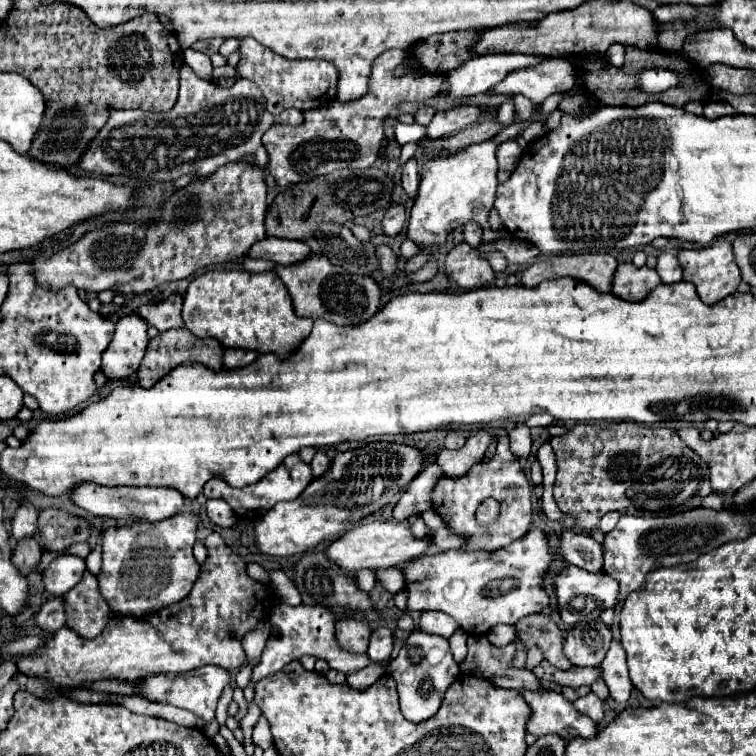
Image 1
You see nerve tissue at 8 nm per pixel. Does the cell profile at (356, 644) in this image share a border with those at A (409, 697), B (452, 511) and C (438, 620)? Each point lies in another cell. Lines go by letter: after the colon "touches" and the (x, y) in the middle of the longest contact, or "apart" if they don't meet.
A: apart
B: apart
C: apart

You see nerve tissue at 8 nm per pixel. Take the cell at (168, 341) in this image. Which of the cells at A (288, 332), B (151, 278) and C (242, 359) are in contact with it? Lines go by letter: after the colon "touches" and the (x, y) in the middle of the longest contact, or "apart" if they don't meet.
A: touches (205, 337)
B: apart
C: touches (222, 358)

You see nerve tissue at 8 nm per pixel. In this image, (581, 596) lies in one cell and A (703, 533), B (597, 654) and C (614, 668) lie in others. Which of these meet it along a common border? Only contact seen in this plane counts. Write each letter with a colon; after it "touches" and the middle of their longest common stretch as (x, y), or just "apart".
A: touches (616, 581)
B: touches (585, 623)
C: apart

